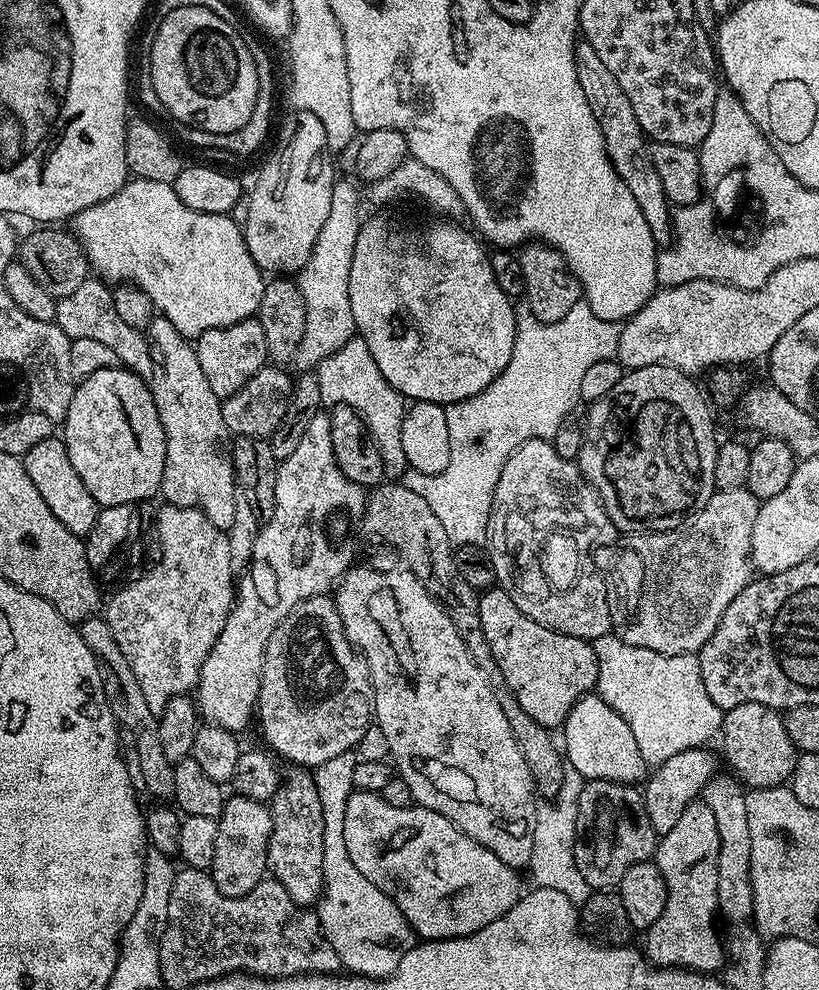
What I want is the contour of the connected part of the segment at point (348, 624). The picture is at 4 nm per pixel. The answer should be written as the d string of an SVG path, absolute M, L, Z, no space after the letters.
M353 566L344 573L343 580L339 581L338 587L334 592L336 609L342 618L342 626L346 630L349 640L362 653L368 662L368 671L372 674L372 690L374 693L374 724L382 730L388 739L388 750L391 759L394 761L395 771L410 786L410 794L413 801L419 807L429 808L438 814L445 816L450 822L454 822L474 842L486 846L506 866L517 870L528 868L531 860L531 851L534 843L535 816L538 805L538 796L534 791L534 781L531 770L528 769L522 750L519 749L518 742L515 741L514 734L511 733L510 725L506 722L506 717L502 714L502 709L498 706L498 701L494 698L494 693L487 685L487 680L483 676L482 670L474 662L464 645L459 630L451 620L448 609L438 601L435 596L428 592L422 581L413 574L412 571L403 572L379 572L376 568L359 568Z

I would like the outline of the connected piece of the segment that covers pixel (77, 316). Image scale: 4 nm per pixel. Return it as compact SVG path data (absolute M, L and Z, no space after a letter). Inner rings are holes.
M89 278L82 282L82 286L78 286L78 290L59 297L56 301L54 323L67 334L71 341L78 338L91 338L103 342L105 346L110 346L110 350L114 350L117 361L123 367L130 369L144 380L151 381L154 362L150 362L148 337L141 329L122 322L122 317L114 310L112 288L105 281Z

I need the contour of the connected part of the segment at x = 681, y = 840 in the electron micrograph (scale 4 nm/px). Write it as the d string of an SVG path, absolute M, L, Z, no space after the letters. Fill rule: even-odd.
M697 798L686 806L686 810L682 810L682 815L678 818L670 831L663 833L659 837L656 845L656 854L654 863L658 866L658 870L662 870L662 878L666 882L666 906L662 910L662 914L658 914L658 922L654 922L646 929L648 936L642 943L642 951L653 964L662 968L686 968L689 972L703 972L705 974L716 974L721 971L722 965L725 963L724 945L721 937L718 935L718 822L714 818L714 813L710 811L710 806L704 804L703 799Z

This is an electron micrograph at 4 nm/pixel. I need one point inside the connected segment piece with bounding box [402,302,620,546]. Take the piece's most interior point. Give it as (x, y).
(531, 399)

